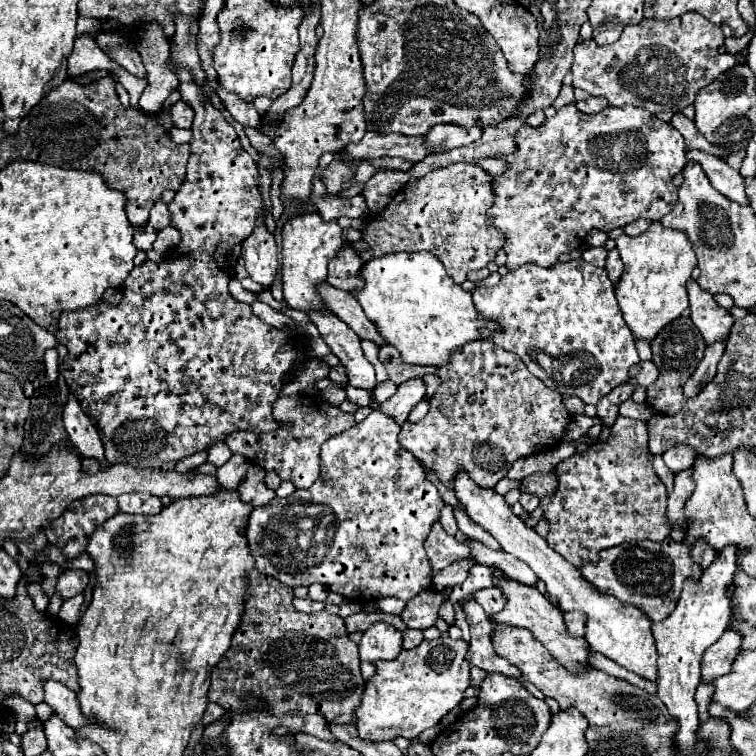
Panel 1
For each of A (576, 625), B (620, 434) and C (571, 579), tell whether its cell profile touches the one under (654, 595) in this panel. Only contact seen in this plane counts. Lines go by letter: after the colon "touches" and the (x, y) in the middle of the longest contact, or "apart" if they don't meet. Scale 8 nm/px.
A: apart
B: touches (623, 544)
C: touches (614, 596)

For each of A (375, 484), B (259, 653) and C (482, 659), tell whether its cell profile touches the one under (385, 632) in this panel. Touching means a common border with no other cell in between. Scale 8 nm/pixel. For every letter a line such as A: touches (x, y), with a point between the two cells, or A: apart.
A: apart
B: touches (358, 651)
C: apart

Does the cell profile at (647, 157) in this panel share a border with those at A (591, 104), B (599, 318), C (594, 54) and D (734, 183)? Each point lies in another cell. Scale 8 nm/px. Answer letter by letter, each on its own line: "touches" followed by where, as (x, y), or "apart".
A: touches (586, 113)
B: touches (535, 264)
C: touches (634, 106)
D: touches (685, 156)

